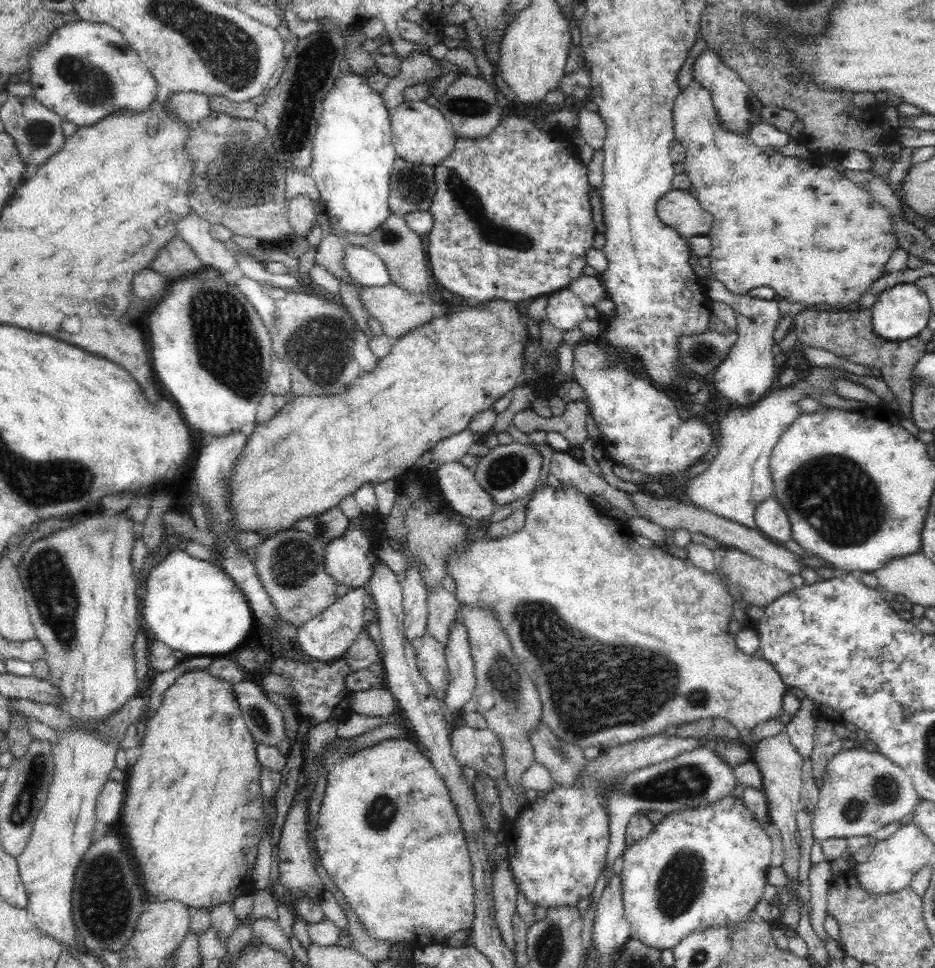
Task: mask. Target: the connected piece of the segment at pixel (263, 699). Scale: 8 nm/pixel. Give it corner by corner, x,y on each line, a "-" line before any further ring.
244,680
233,684
232,688
255,742
284,751
288,739
284,733
281,710
267,700
266,692
254,682

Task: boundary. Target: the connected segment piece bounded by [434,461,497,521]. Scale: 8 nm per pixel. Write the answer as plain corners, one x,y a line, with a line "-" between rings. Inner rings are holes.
458,461
438,467
434,482
451,508
462,516
482,521
497,508
496,502
478,485
473,472

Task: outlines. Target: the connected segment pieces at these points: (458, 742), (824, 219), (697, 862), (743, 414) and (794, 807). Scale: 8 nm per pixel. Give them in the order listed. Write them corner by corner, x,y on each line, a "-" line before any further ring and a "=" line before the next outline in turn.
459,721
451,735
451,753
462,767
486,773
494,780
505,776
501,742
487,726
475,729
=
690,82
686,90
681,90
676,97
673,106
673,129
675,139
682,143
686,149
684,161
684,173
691,181
691,187
695,197
700,203
700,207
710,212
713,217
713,226
709,230
713,251
710,253
711,276
718,279
732,294
743,295
750,292
752,288
759,286
768,286
774,289
775,294
788,301
804,302
807,306
812,304
830,304
832,308
846,306
851,302
858,302
860,297
875,283
882,275
886,274
884,265
892,252
899,248
899,243
895,237
895,231
892,227
890,213
873,196
870,196
864,189
858,188
846,175
830,167
819,167
810,165
804,158
796,156
783,156
782,153
776,153
768,156
763,149
756,146
749,138
748,134
736,134
728,132
719,122
716,109
713,107
713,100
706,88
703,88
698,82
=
732,793
712,804
696,808
678,807
666,814
648,836
623,850
623,869
619,877
623,890
623,910
630,924
631,937
660,952
676,947
680,940
694,932
704,932
706,928
710,930
724,926
734,930
738,924
746,924
752,910
764,896
771,854
772,841
764,824
754,818
744,806
743,799
=
814,367
804,380
794,383
792,388
788,387
770,392
768,396
747,409
735,408
734,410
726,412
726,416
722,418
720,428
718,428
718,434
720,434
720,439
718,439
720,451
709,465
709,468
700,475
696,475
690,479
687,485
686,494
692,501
691,505
717,514
722,518
737,522
752,530
757,530
757,524
754,518
755,510
764,500
768,500
774,496
774,480
772,480
770,473
770,460
773,450
780,436
786,431
786,428
794,420
797,420
797,416
802,413
798,407
800,399
808,397
817,400
820,395
825,395
828,391
837,392
833,385
833,380
836,377
843,376
836,371
834,367
=
785,730
759,740
755,744
755,749
751,752
751,758
763,778
762,791
767,800
769,823
778,828
783,840
785,855
781,867
787,874
789,882
792,882
792,880
799,878
799,845
798,840
796,840
796,815
797,812
803,809
801,806
801,774
804,760
791,743
789,734

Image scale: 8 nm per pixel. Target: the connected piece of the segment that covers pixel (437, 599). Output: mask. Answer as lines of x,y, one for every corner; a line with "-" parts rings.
443,586
427,590
426,632
442,643
444,648
450,634
451,624
459,612
459,604
455,594

